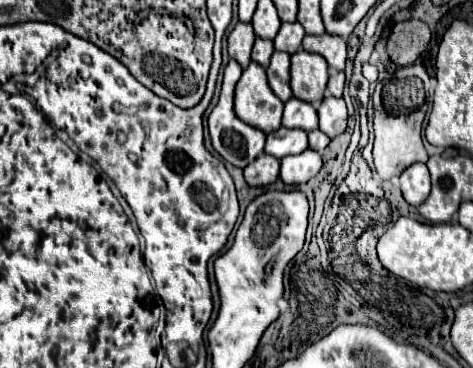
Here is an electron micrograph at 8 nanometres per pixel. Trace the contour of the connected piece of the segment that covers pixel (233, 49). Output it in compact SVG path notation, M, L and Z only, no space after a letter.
M238 22L228 36L228 54L230 54L230 58L238 60L242 64L242 68L246 68L250 62L250 52L252 52L254 40L256 40L256 34L254 34L250 22Z

